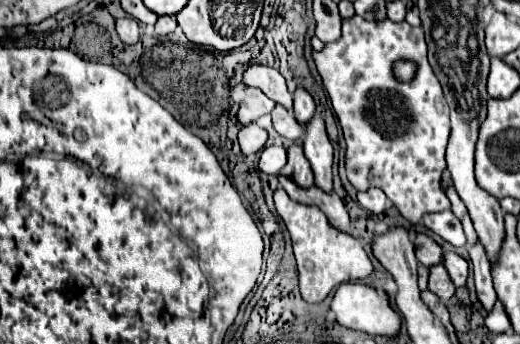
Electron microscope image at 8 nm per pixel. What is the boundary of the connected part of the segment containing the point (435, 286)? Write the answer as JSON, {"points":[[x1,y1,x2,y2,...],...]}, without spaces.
{"points":[[441,263,429,267,429,291,435,293,443,301,455,293,455,285,451,283,451,279]]}

